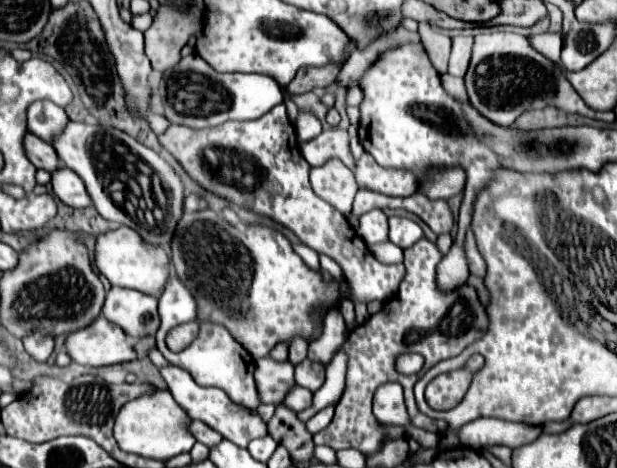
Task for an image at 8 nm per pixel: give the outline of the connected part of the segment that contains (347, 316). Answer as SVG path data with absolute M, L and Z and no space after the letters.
M342 301L339 310L342 313L342 316L344 317L347 328L352 328L353 323L355 321L354 304L351 301Z

